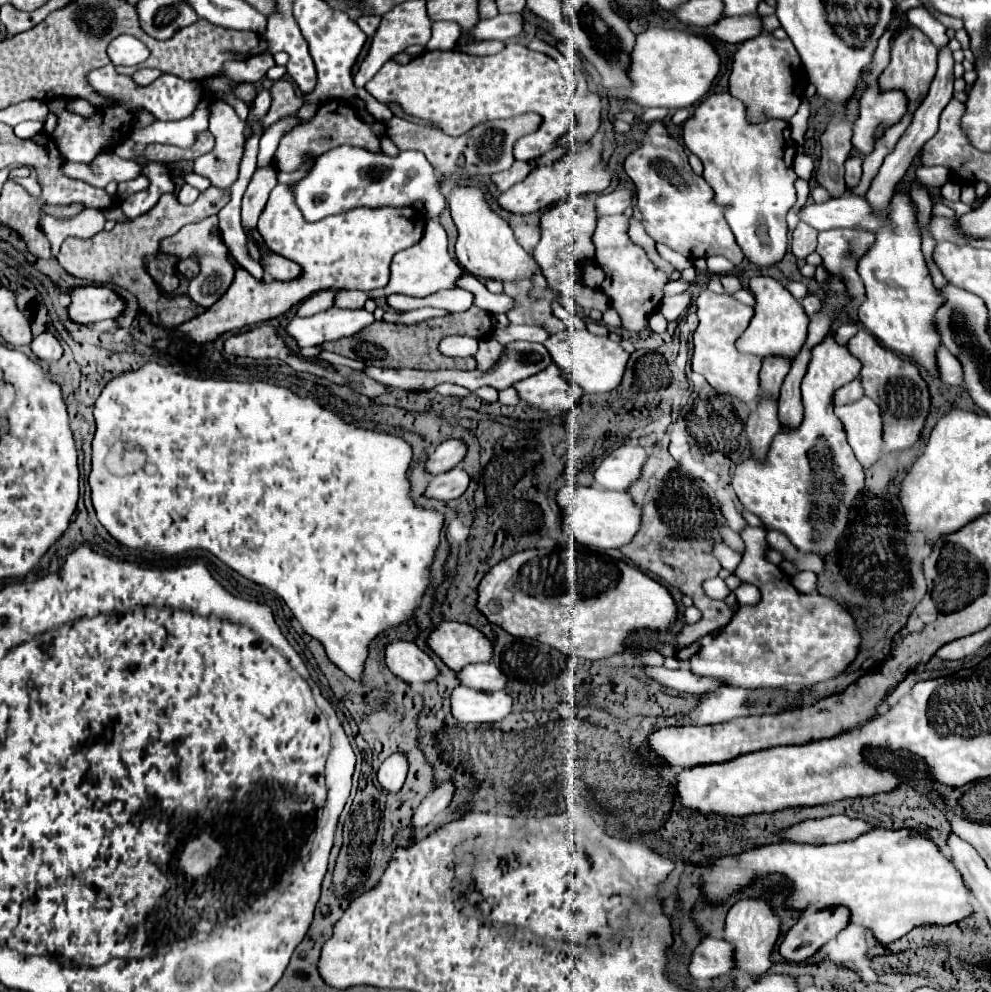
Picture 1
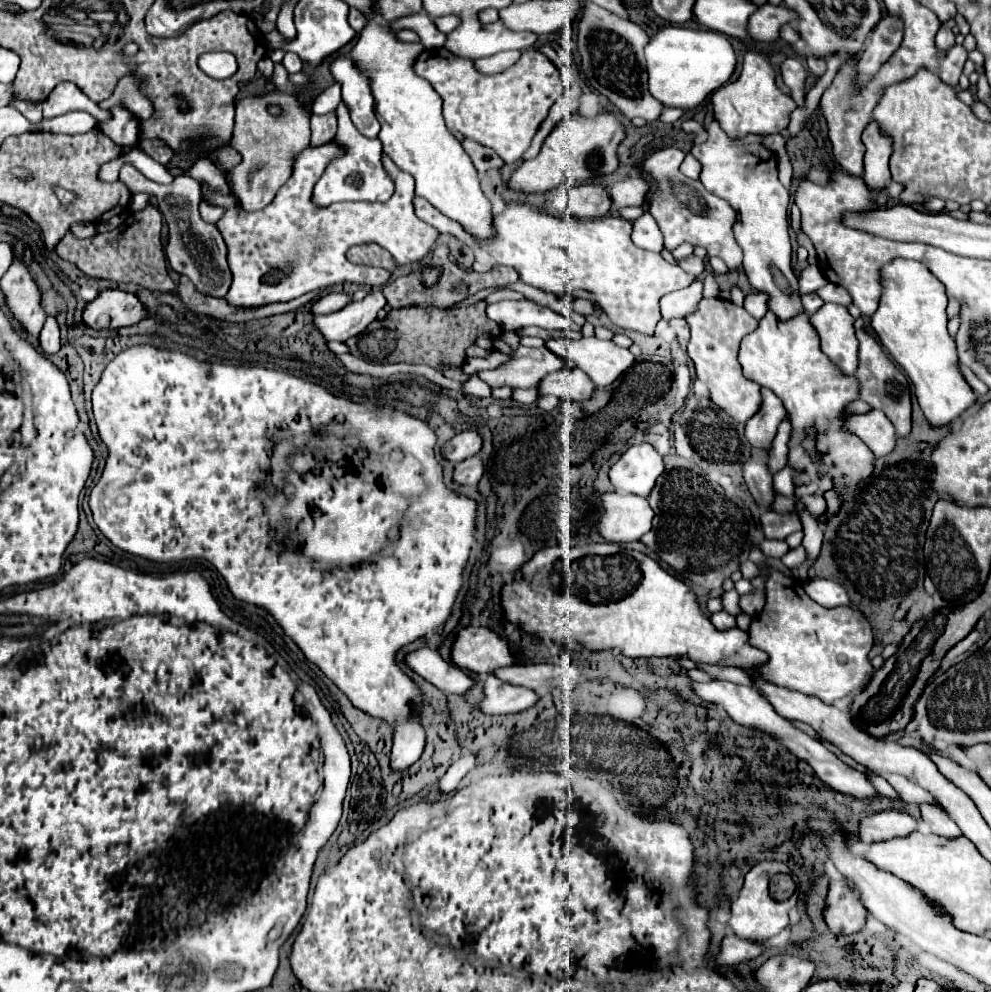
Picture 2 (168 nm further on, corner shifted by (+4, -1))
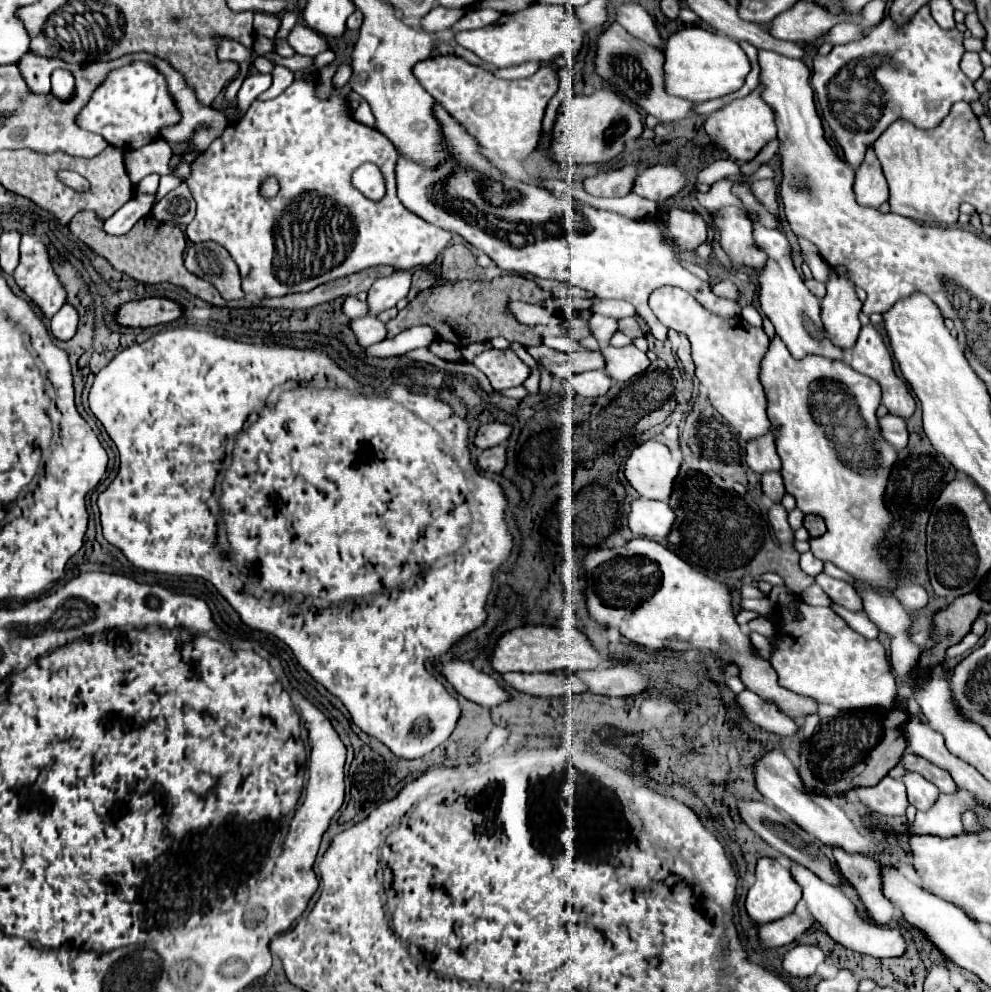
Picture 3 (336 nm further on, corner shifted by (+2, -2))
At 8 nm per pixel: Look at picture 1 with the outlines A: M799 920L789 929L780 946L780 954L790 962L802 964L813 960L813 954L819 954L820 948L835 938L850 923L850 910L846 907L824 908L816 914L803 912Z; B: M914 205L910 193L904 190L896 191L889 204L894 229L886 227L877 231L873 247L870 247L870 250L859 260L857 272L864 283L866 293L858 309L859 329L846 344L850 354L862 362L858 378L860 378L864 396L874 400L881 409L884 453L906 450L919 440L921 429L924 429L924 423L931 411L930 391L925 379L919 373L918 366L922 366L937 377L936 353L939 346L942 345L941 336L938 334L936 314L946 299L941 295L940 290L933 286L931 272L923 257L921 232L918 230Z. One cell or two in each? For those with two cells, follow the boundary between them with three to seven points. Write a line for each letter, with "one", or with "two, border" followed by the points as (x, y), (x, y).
A: one
B: two, border (859, 326), (865, 327), (885, 347), (910, 358), (918, 365)

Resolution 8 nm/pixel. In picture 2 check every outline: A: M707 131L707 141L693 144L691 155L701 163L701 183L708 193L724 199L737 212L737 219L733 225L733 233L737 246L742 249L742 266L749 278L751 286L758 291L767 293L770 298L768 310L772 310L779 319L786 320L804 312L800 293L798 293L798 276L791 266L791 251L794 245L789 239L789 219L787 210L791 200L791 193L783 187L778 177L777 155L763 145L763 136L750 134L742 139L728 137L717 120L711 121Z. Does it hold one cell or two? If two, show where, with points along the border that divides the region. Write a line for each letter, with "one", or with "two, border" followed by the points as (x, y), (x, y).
A: one

